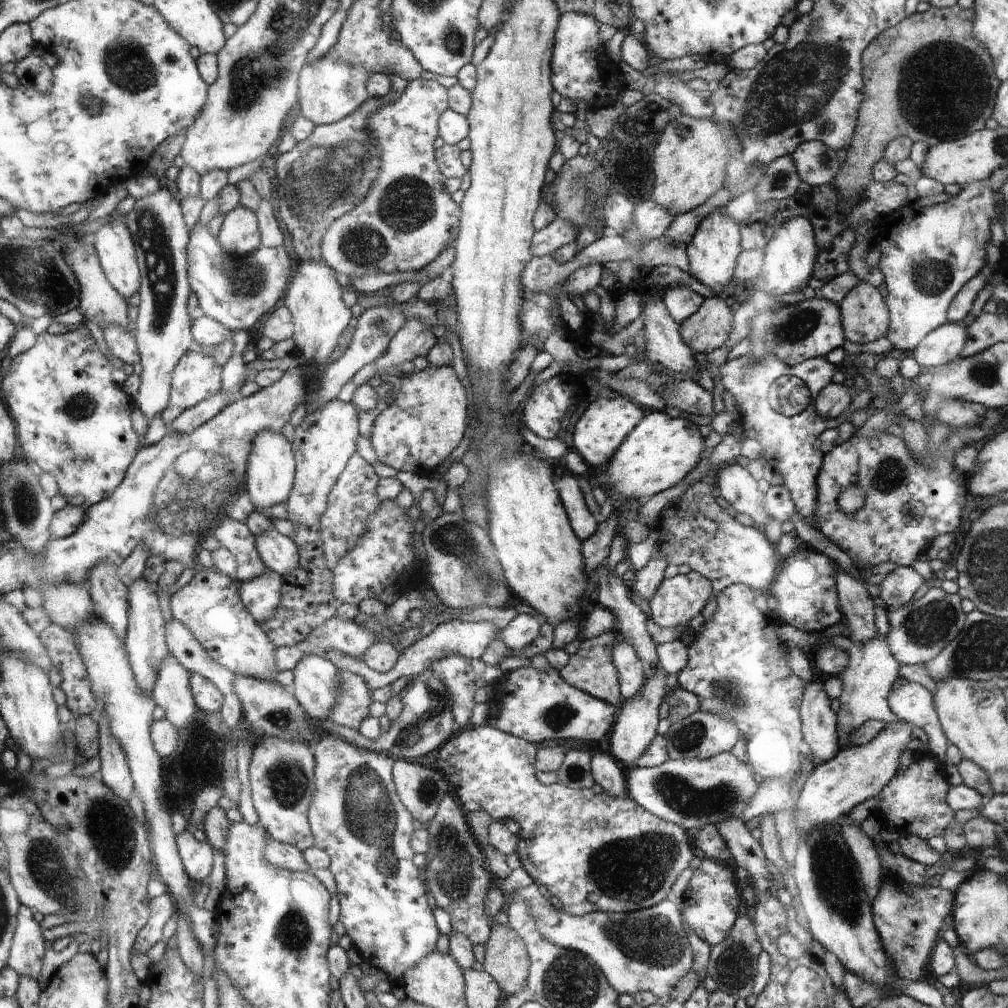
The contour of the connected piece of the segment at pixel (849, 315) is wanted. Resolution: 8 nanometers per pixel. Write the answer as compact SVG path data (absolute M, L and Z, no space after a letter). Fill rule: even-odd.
M858 282L839 304L845 340L864 344L887 336L889 310L875 286Z

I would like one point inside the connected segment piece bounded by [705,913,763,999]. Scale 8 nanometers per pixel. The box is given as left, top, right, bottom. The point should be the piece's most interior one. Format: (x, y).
(733, 967)

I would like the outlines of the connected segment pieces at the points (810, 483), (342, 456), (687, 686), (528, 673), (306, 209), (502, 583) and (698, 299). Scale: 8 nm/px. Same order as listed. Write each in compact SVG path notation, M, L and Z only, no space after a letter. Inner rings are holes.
M752 352L743 354L735 359L728 359L724 364L719 366L719 377L722 386L735 398L734 412L741 420L741 433L745 436L756 439L762 447L762 458L767 464L775 466L784 478L784 488L787 489L795 510L811 521L813 514L816 512L815 504L817 501L817 475L823 465L824 453L821 451L821 442L819 436L827 428L838 428L859 408L867 408L873 400L869 389L859 391L852 399L851 405L845 413L842 413L835 419L825 419L817 414L814 406L816 397L820 391L832 383L832 376L837 370L826 357L814 357L789 368L775 362L772 356L756 357ZM790 374L792 377L800 377L811 392L811 401L806 410L794 416L786 416L773 409L769 403L769 388L772 382L781 376Z
M340 399L329 400L326 404L323 404L319 409L315 411L310 411L302 420L302 422L295 426L294 432L294 452L297 457L297 478L296 482L293 484L292 494L288 499L285 500L286 508L288 512L288 519L290 519L295 524L294 532L292 533L291 539L296 543L299 550L299 563L296 569L291 570L288 574L282 575L282 588L281 588L281 602L278 603L278 606L274 609L274 612L267 619L257 620L258 624L264 629L265 633L269 636L269 639L273 641L274 646L277 647L291 647L295 644L302 642L306 639L306 636L310 632L314 632L315 629L321 627L322 624L326 623L328 620L332 619L336 615L336 610L342 604L334 595L333 595L333 572L328 568L328 561L325 559L325 554L322 550L322 541L321 541L321 517L325 514L325 511L328 508L328 498L330 491L333 490L333 487L336 486L337 480L343 474L345 468L349 464L349 460L353 458L354 452L356 452L356 438L358 438L358 414L356 410L350 406L349 403L345 403Z
M736 583L717 594L717 609L712 619L705 621L695 640L687 645L688 662L676 678L681 689L698 697L701 711L720 714L723 717L730 716L733 719L747 742L748 764L752 766L754 773L765 780L792 772L801 764L802 756L788 756L788 740L803 740L799 708L806 683L788 665L789 646L778 636L779 620L754 605L752 591L750 587Z
M520 667L492 681L489 722L499 731L535 745L564 744L566 739L594 742L610 734L617 718L615 708L568 684L554 667L539 671Z
M389 70L385 74L391 78L387 95L370 97L338 123L316 125L308 138L297 142L292 150L275 154L276 162L271 171L275 178L274 194L279 197L278 212L292 236L297 260L324 260L322 242L330 223L362 204L378 180L383 150L368 126L369 118L385 104L396 102L409 86L409 81L392 75Z
M443 512L422 531L431 588L439 602L454 610L473 606L500 608L514 596L503 576L486 528L460 513Z
M685 283L673 284L668 290L665 290L662 299L670 316L678 324L692 316L704 302L704 298L692 291Z

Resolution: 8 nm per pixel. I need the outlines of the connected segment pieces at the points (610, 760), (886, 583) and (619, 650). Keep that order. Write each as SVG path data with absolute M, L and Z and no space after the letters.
M600 752L592 755L590 768L593 779L602 786L604 791L615 797L626 796L626 779L612 754Z
M898 565L881 583L878 603L893 611L912 601L916 590L922 586L923 578L912 568Z
M620 638L614 645L612 660L617 668L619 691L623 700L630 700L641 691L646 678L641 660L635 648Z

